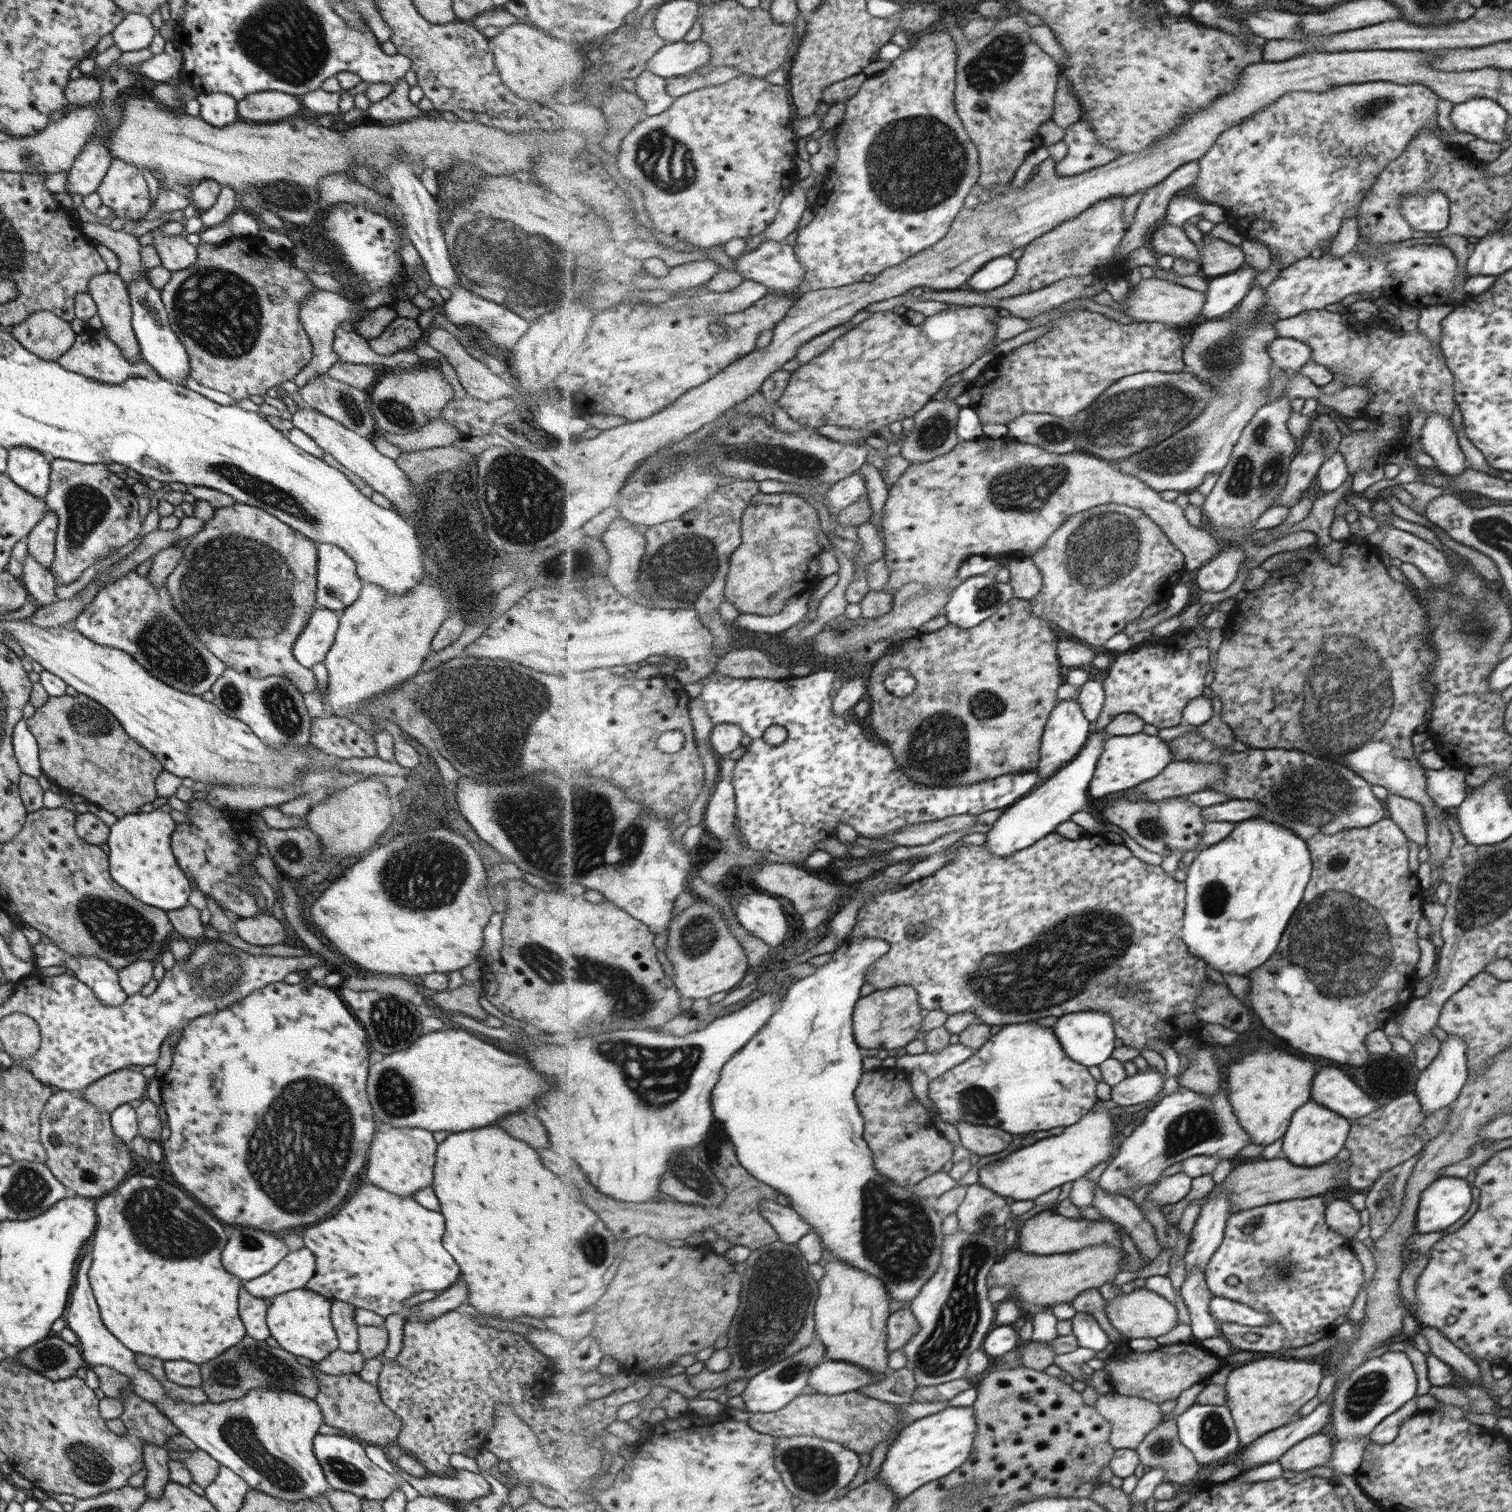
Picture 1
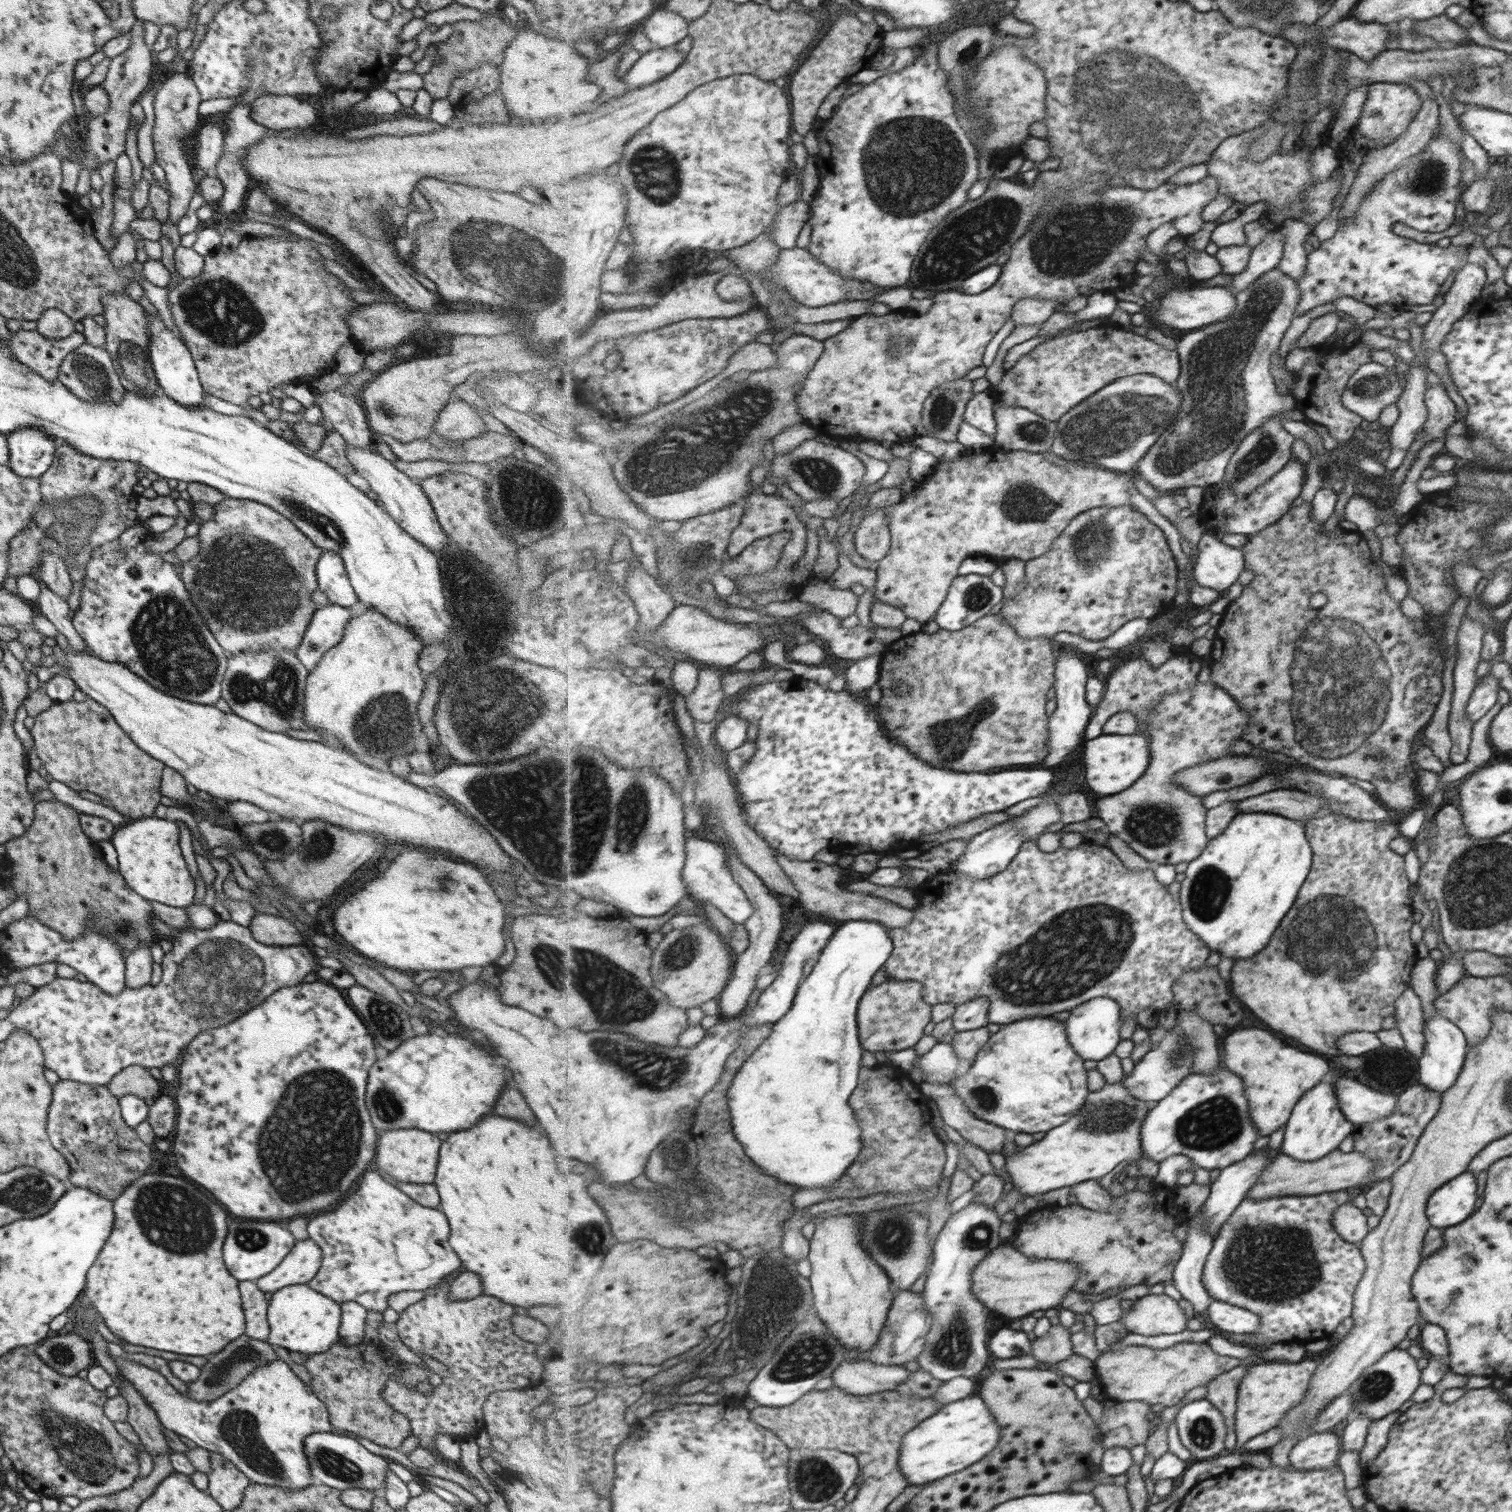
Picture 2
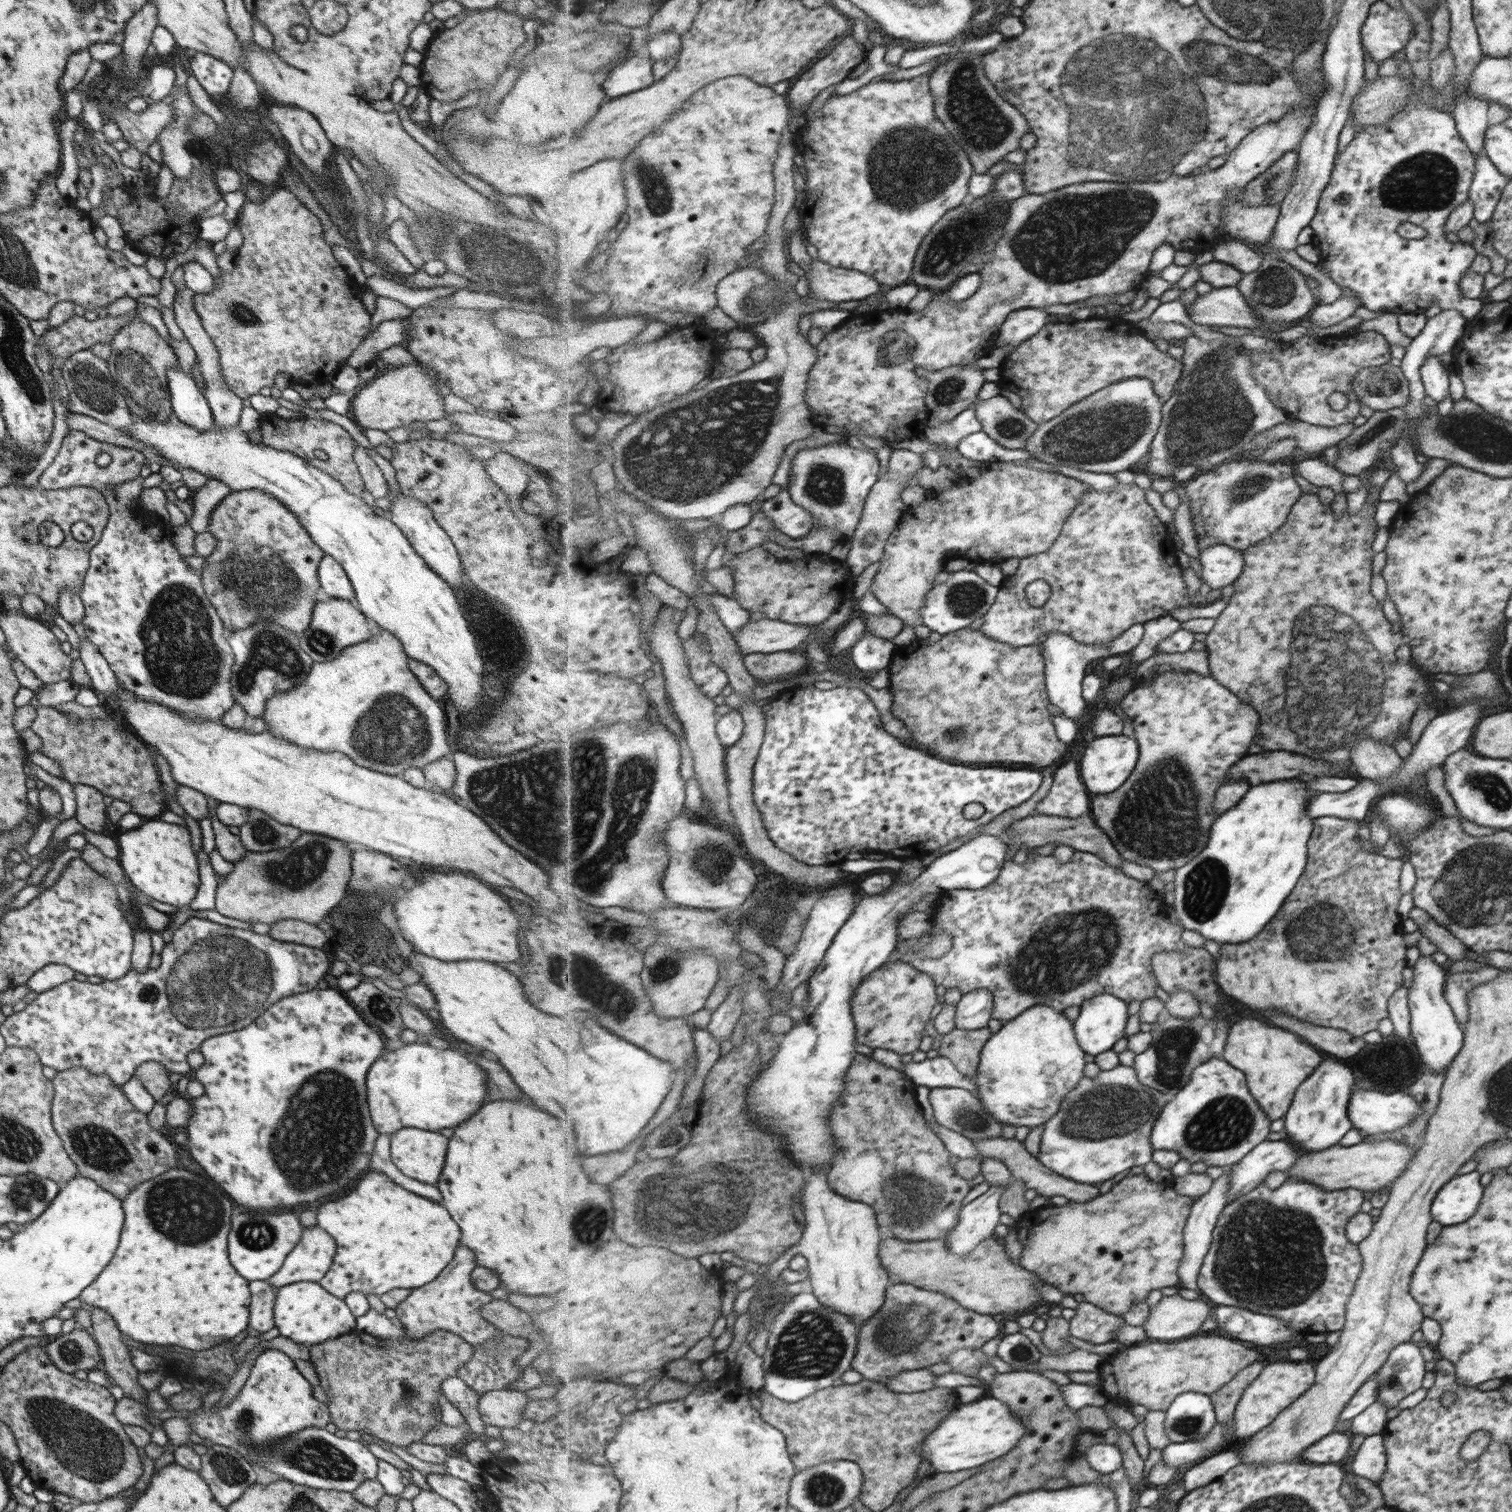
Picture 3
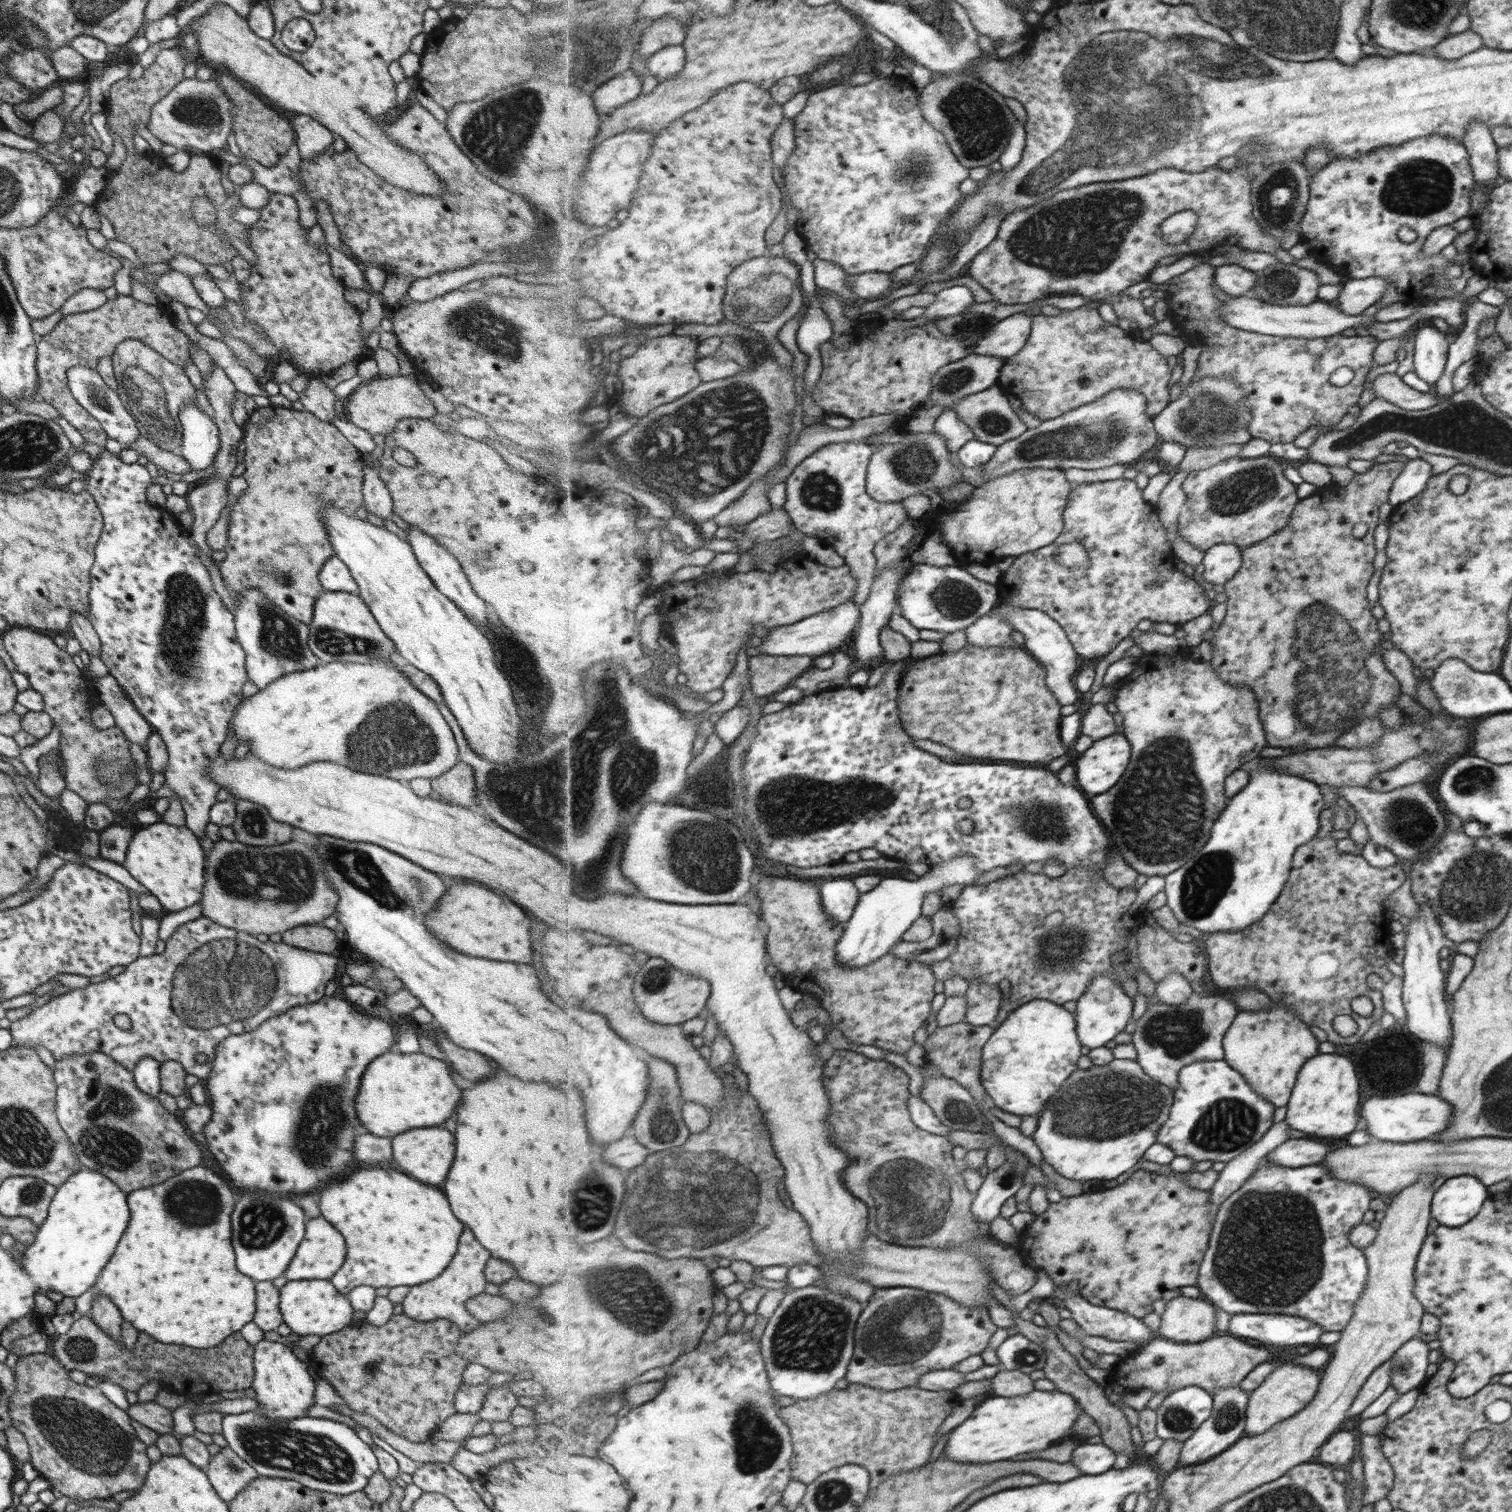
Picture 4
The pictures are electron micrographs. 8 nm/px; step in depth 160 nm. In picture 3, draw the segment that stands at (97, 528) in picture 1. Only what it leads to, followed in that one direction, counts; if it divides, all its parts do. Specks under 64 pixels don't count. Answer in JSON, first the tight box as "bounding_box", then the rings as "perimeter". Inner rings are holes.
{"bounding_box":[38,430,147,496],"perimeter":[[[71,430],[70,435],[65,435],[57,455],[52,464],[44,469],[38,479],[38,487],[44,490],[58,490],[76,486],[92,487],[99,490],[103,496],[106,491],[111,491],[114,485],[122,484],[127,480],[140,477],[140,469],[147,458],[134,449],[116,446],[110,442],[90,438],[82,431]],[[98,454],[110,454],[111,462],[107,466],[98,466],[94,460]]]}

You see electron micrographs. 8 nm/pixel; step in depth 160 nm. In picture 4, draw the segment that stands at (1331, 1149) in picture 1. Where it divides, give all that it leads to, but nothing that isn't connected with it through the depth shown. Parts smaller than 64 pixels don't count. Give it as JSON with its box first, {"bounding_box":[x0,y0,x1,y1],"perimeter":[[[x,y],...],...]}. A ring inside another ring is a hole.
{"bounding_box":[1285,1053,1360,1139],"perimeter":[[[1318,1053],[1312,1062],[1304,1066],[1304,1074],[1300,1074],[1300,1082],[1295,1082],[1296,1090],[1292,1089],[1291,1098],[1287,1104],[1285,1121],[1294,1129],[1305,1132],[1308,1137],[1316,1139],[1344,1138],[1356,1130],[1358,1126],[1358,1106],[1360,1106],[1360,1084],[1356,1076],[1356,1068],[1346,1056],[1334,1053]]]}

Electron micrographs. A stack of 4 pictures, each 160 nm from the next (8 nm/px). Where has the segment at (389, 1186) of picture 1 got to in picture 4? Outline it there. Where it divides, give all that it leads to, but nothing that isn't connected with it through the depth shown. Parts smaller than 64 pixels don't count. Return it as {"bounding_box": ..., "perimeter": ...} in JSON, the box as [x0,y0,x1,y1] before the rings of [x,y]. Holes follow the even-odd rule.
{"bounding_box":[391,1126,456,1187],"perimeter":[[[443,1126],[410,1129],[393,1137],[391,1143],[393,1159],[406,1170],[408,1176],[435,1187],[443,1185],[456,1150],[455,1135],[448,1129]]]}

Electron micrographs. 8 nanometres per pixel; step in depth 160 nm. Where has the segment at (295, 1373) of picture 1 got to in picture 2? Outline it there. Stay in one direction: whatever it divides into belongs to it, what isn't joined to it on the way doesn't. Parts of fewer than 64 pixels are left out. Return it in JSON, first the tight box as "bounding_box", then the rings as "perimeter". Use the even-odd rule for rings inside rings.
{"bounding_box":[185,1334,278,1401],"perimeter":[[[242,1334],[240,1338],[232,1340],[224,1350],[208,1357],[205,1369],[201,1370],[200,1376],[192,1382],[187,1383],[185,1395],[192,1400],[213,1401],[226,1394],[229,1390],[235,1389],[240,1381],[243,1381],[256,1367],[264,1366],[273,1360],[278,1359],[274,1349],[267,1343]]]}

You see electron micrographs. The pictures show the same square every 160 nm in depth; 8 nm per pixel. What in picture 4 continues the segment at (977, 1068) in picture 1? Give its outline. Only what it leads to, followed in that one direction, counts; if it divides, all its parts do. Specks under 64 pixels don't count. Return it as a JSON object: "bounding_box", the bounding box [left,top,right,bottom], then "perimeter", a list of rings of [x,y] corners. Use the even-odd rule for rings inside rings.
{"bounding_box":[983,999,1084,1116],"perimeter":[[[1039,999],[1038,1001],[1029,1002],[1027,1005],[1021,1006],[1017,1008],[1015,1011],[1013,1010],[1008,1018],[996,1026],[995,1034],[988,1041],[986,1045],[984,1056],[983,1056],[983,1085],[986,1087],[989,1094],[989,1098],[996,1103],[1000,1108],[1007,1110],[1008,1112],[1019,1114],[1020,1116],[1041,1116],[1041,1114],[1046,1110],[1046,1105],[1061,1091],[1064,1083],[1078,1070],[1078,1062],[1082,1056],[1084,1056],[1084,1043],[1079,1035],[1079,1023],[1077,1018],[1077,1013],[1070,1012],[1070,1010],[1066,1010],[1063,1005],[1054,1001],[1048,1001],[1044,999]]]}

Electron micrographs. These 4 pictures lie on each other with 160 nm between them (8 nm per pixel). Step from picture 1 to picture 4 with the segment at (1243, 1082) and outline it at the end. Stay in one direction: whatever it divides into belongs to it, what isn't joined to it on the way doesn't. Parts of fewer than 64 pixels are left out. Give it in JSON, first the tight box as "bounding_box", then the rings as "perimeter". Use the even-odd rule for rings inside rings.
{"bounding_box":[1225,1004,1319,1107],"perimeter":[[[1276,1004],[1270,1010],[1240,1012],[1236,1026],[1227,1032],[1226,1049],[1225,1059],[1230,1065],[1243,1074],[1253,1090],[1277,1107],[1287,1106],[1298,1071],[1308,1058],[1319,1053],[1318,1042],[1308,1023],[1284,1004]]]}

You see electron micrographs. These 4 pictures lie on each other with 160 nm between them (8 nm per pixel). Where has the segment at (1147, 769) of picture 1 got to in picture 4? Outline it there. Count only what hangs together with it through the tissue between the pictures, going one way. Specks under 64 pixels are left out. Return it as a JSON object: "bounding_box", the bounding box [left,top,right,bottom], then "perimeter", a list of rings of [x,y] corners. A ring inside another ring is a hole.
{"bounding_box":[1078,734,1132,792],"perimeter":[[[1116,734],[1096,741],[1078,760],[1078,778],[1086,792],[1110,792],[1132,764],[1132,744],[1126,735]]]}

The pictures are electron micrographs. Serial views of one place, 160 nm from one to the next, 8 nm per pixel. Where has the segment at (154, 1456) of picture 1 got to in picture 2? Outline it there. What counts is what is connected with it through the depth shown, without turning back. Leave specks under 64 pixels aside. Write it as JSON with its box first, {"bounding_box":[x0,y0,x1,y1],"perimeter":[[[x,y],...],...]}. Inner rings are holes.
{"bounding_box":[120,1375,170,1458],"perimeter":[[[120,1375],[122,1395],[129,1404],[127,1421],[140,1437],[140,1447],[146,1450],[152,1458],[164,1456],[170,1450],[167,1438],[163,1433],[165,1428],[160,1422],[154,1409],[146,1402],[146,1399],[136,1390],[136,1387],[124,1376]]]}

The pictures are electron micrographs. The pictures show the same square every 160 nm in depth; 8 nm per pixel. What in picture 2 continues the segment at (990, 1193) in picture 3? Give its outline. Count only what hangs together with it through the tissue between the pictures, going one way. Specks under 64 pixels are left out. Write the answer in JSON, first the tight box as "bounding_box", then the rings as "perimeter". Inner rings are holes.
{"bounding_box":[918,1204,1004,1382],"perimeter":[[[974,1204],[952,1215],[942,1229],[935,1244],[936,1254],[924,1290],[928,1312],[934,1314],[936,1323],[927,1336],[927,1347],[918,1360],[920,1366],[936,1378],[948,1382],[959,1376],[974,1378],[982,1374],[992,1358],[988,1338],[992,1322],[998,1317],[973,1291],[973,1272],[996,1248],[1004,1244],[1001,1238],[1003,1221],[998,1212],[986,1204]]]}

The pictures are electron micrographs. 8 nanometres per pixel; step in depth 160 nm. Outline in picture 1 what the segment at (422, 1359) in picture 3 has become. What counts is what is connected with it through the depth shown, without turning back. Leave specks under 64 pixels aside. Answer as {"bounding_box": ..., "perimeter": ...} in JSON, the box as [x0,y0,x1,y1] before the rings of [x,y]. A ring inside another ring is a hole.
{"bounding_box":[311,1366,403,1447],"perimeter":[[[311,1366],[311,1369],[319,1382],[318,1394],[314,1399],[321,1408],[324,1424],[355,1434],[365,1444],[383,1447],[397,1440],[403,1422],[384,1404],[378,1387],[370,1385],[356,1373],[332,1375],[320,1371],[316,1366]]]}

